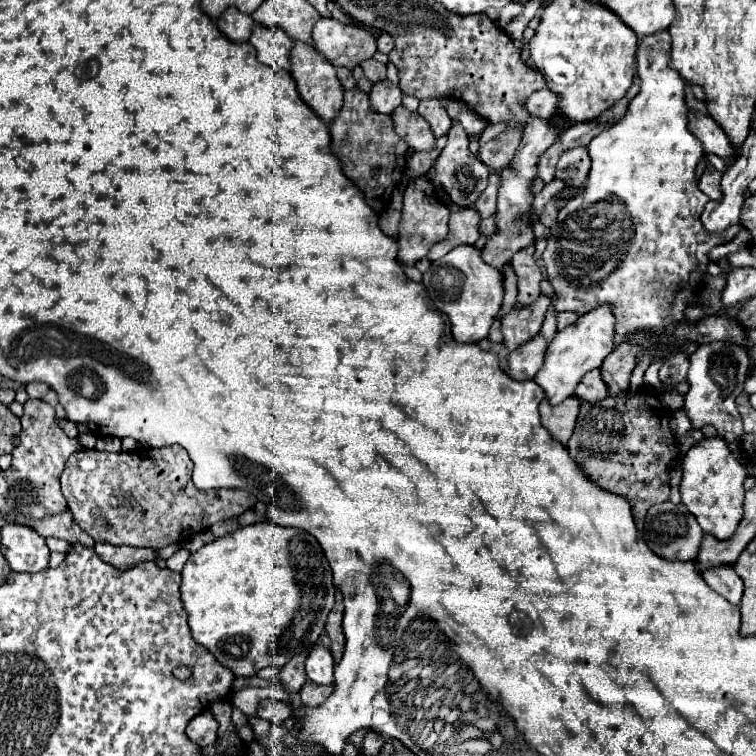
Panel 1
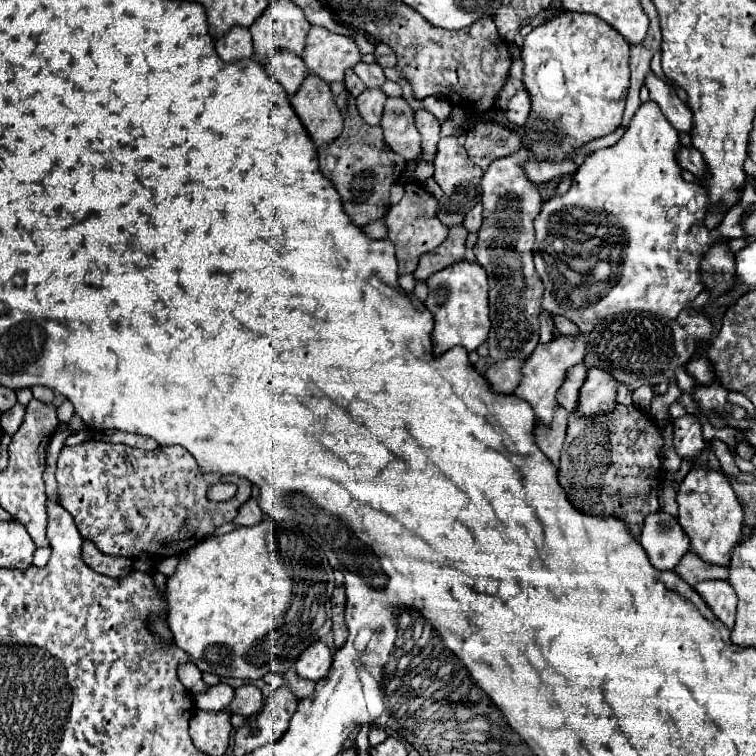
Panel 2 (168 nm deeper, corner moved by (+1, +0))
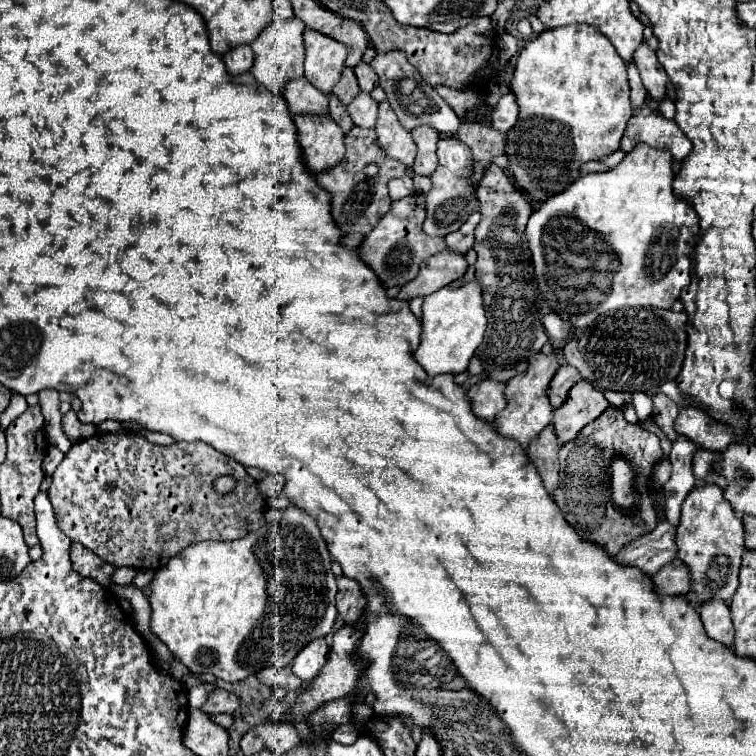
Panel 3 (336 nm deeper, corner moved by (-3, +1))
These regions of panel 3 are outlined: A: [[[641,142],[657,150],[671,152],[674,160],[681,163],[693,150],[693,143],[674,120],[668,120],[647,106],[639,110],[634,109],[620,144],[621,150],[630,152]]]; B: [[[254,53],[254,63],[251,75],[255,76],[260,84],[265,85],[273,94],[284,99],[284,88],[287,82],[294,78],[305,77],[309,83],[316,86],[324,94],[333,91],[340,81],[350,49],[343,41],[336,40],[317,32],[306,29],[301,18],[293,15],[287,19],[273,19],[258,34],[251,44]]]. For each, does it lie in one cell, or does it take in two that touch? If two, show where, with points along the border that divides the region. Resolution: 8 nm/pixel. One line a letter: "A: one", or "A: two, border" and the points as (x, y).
A: one
B: two, border (306, 29), (303, 33), (304, 76)

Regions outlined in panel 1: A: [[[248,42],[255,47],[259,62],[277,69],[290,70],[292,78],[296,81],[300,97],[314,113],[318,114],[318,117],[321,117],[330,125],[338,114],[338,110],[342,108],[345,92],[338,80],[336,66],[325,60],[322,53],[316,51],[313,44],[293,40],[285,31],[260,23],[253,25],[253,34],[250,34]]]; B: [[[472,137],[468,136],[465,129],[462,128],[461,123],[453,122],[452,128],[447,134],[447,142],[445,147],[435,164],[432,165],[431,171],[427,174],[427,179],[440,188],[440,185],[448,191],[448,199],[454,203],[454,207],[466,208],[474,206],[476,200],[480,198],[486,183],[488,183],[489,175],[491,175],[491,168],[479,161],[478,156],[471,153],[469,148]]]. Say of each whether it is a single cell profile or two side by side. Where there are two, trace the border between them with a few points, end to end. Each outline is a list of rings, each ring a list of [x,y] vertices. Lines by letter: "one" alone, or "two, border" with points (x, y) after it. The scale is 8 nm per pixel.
A: two, border (293, 40), (288, 55), (290, 69)
B: one

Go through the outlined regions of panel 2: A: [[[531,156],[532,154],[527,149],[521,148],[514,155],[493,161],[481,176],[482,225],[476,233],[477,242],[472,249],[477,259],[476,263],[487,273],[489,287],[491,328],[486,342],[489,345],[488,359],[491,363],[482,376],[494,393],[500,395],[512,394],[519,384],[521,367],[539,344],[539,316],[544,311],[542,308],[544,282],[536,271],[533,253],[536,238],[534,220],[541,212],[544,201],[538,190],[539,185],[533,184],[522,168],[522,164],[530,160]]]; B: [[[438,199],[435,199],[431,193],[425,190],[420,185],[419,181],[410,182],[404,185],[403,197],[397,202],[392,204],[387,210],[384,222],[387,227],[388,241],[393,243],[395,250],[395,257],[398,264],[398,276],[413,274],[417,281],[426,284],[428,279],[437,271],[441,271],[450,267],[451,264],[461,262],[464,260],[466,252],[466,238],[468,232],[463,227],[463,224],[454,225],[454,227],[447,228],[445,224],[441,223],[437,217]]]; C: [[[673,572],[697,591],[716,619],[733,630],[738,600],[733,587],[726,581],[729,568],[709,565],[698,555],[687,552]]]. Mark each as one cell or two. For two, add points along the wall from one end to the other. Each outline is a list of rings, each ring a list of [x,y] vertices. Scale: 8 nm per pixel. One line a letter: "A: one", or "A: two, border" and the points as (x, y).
A: two, border (524, 360), (511, 357), (498, 362), (491, 362)
B: two, border (449, 228), (446, 237), (418, 259), (417, 266), (412, 273)
C: two, border (725, 580), (700, 580), (694, 587)

